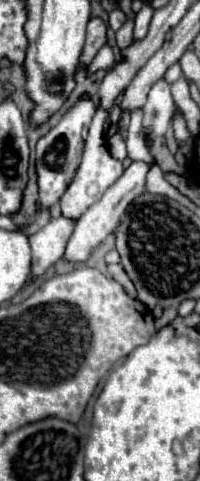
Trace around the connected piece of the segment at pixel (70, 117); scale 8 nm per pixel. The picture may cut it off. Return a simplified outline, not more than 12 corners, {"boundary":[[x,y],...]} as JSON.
{"boundary":[[96,105],[66,109],[36,145],[40,205],[58,203],[80,165]]}

